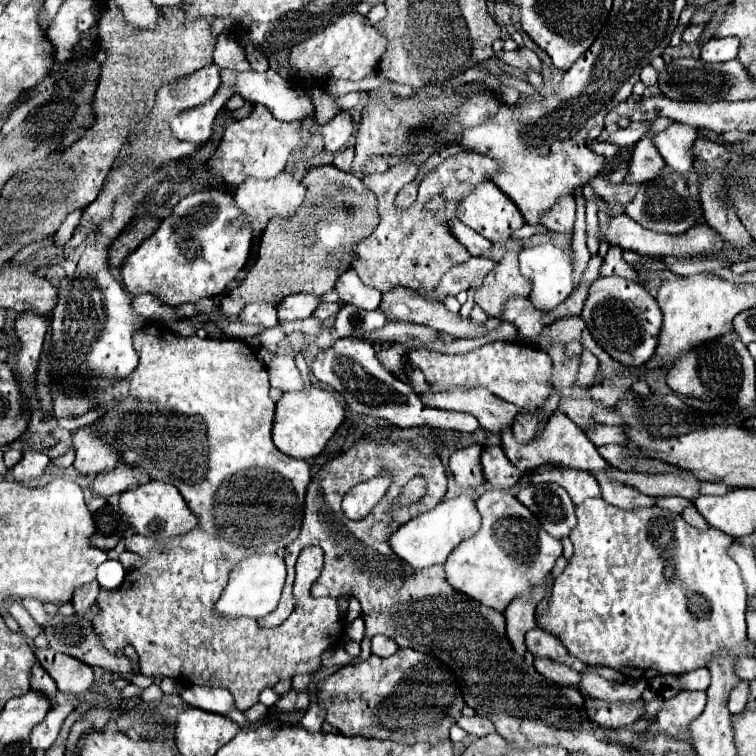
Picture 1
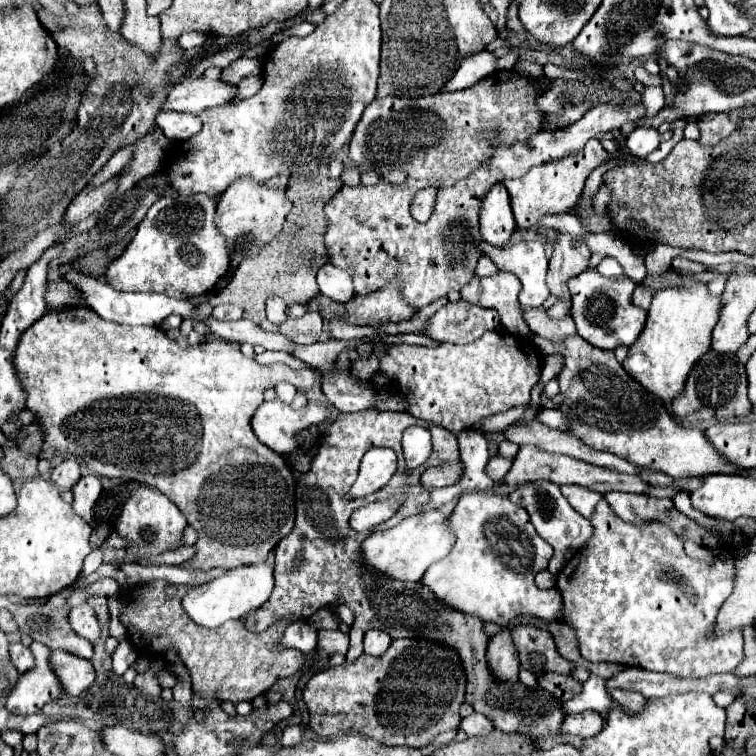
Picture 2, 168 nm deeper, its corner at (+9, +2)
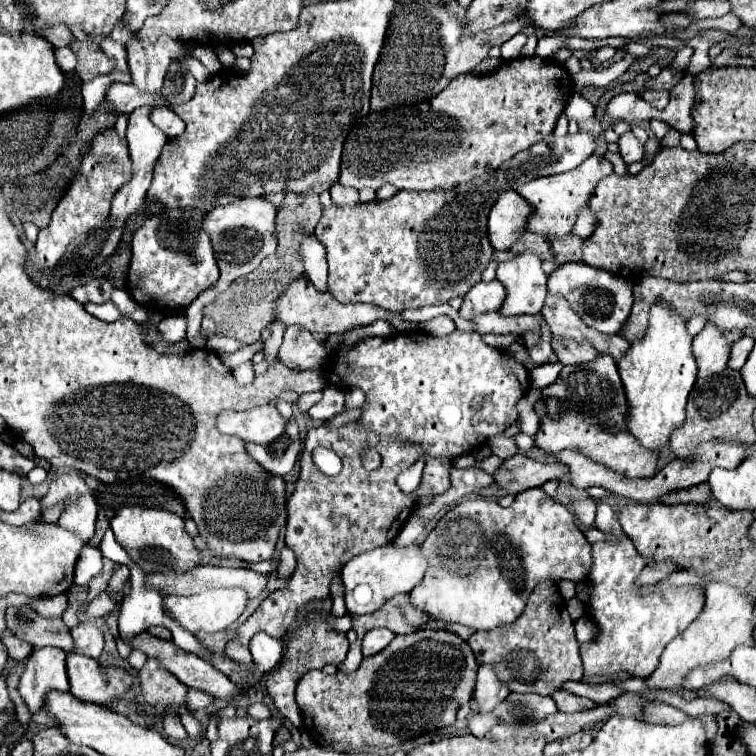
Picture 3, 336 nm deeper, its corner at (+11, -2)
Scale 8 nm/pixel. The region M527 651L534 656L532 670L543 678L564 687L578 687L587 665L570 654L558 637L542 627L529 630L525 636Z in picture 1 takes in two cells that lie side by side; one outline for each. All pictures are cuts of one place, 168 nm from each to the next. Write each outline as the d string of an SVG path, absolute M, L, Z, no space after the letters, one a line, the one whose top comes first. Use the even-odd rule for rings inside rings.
M542 627L529 630L525 636L527 651L535 658L553 660L553 662L569 666L577 673L583 674L587 665L576 656L570 654L558 637L546 632Z
M535 658L533 664L532 670L543 676L549 683L572 688L578 687L580 684L582 674L569 666L544 658Z

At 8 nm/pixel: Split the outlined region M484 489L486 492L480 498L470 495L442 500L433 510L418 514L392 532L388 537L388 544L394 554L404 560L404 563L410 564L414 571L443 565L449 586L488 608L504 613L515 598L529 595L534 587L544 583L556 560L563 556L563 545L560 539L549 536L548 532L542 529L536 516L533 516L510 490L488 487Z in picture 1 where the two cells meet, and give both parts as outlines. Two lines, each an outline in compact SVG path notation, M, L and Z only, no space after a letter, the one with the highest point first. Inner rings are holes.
M484 489L486 492L480 498L476 496L475 501L481 517L479 530L449 554L443 567L449 586L504 613L515 598L529 595L534 587L544 583L556 560L563 556L563 545L542 529L536 516L510 490Z
M472 495L442 500L433 510L418 514L392 532L388 537L389 548L392 548L400 560L410 564L414 571L423 571L434 565L444 565L449 554L463 540L474 536L481 526L481 517L476 510L475 501L476 498Z

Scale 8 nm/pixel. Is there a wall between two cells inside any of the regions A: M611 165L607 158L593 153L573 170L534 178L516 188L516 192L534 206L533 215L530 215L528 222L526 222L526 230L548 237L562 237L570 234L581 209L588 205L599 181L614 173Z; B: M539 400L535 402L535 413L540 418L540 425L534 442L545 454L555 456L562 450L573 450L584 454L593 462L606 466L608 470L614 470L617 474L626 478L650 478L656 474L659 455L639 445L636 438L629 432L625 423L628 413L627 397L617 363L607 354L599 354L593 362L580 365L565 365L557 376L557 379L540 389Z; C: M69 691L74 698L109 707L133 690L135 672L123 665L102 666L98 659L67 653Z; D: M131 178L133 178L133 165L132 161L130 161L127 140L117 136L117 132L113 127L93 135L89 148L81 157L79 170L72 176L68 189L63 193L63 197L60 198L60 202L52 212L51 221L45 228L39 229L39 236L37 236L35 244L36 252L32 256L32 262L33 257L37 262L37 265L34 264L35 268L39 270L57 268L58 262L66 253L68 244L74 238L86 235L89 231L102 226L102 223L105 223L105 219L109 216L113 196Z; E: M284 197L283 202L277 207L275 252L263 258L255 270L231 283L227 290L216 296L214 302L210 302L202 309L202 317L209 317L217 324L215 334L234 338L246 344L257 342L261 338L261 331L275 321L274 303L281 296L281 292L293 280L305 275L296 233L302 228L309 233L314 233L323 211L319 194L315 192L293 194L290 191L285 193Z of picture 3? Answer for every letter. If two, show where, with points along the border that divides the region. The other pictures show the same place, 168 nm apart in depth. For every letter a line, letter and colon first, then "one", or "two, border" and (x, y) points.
A: one
B: one
C: one
D: one
E: one

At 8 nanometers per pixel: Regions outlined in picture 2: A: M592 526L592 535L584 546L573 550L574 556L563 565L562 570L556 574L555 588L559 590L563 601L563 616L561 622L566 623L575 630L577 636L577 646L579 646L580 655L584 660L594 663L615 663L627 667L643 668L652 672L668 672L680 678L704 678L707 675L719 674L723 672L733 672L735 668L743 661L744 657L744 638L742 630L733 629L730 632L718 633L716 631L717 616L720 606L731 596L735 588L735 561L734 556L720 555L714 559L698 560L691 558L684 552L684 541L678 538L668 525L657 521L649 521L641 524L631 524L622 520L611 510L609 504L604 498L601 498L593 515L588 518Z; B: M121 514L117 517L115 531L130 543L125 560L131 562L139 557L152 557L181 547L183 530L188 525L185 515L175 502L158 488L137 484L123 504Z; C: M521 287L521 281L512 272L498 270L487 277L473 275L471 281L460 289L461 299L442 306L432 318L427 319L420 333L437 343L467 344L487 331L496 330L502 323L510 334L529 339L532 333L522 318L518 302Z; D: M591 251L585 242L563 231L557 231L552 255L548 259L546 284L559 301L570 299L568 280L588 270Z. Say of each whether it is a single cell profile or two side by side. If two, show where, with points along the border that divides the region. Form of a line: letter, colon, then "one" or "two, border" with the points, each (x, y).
A: one
B: one
C: two, border (461, 299), (481, 307), (491, 307), (498, 314), (500, 322)
D: one

